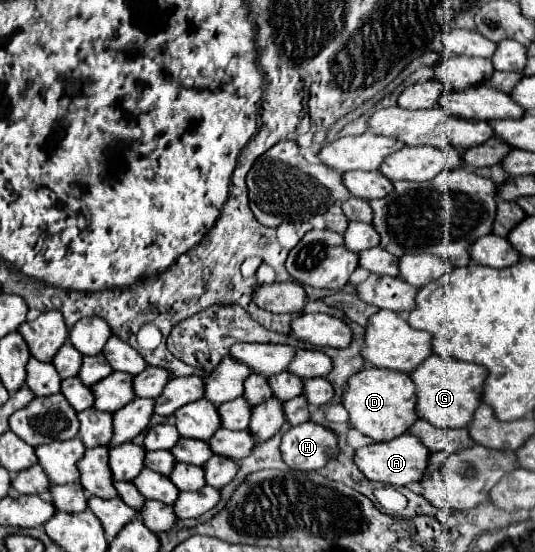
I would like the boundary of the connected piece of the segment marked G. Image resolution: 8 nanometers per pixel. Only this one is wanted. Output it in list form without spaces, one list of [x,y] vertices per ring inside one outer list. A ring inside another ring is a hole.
[[[435,353],[429,355],[413,373],[411,379],[417,387],[417,403],[415,411],[417,417],[429,421],[439,429],[459,429],[467,427],[473,419],[475,407],[481,403],[481,391],[485,381],[485,367],[465,361],[453,361],[437,357]]]

